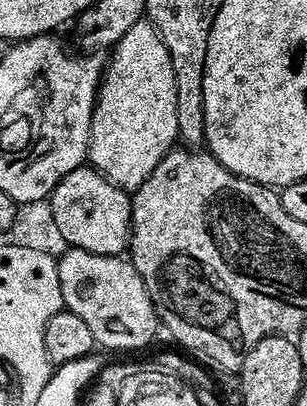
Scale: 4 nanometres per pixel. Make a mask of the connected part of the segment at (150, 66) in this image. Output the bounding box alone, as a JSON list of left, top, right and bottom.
[88,17,178,189]

